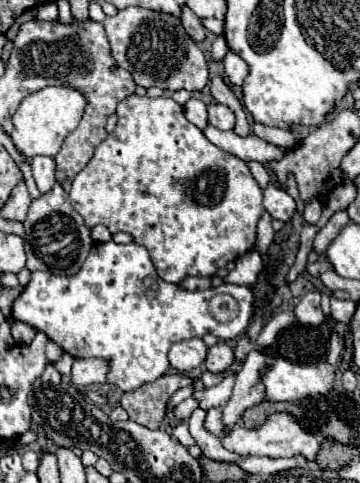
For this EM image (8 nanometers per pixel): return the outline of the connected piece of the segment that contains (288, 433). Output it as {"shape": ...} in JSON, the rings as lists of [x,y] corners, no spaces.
{"shape":[[[210,408],[208,416],[206,416],[206,428],[222,440],[224,448],[228,448],[230,452],[236,452],[240,456],[268,456],[268,458],[304,456],[304,460],[308,460],[308,464],[312,464],[316,460],[316,454],[318,454],[322,440],[324,440],[322,434],[318,434],[318,432],[310,434],[304,428],[300,428],[296,418],[292,414],[286,414],[286,412],[278,412],[278,414],[268,416],[268,420],[260,428],[246,430],[244,424],[236,424],[234,430],[224,434],[222,424],[220,424],[220,408]]]}

